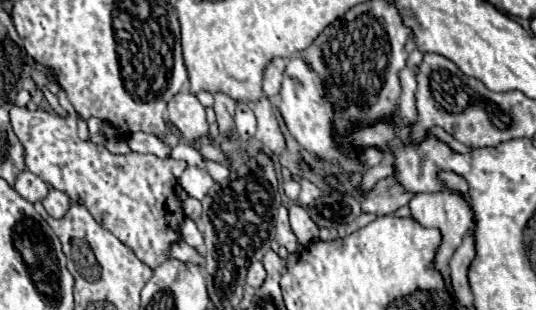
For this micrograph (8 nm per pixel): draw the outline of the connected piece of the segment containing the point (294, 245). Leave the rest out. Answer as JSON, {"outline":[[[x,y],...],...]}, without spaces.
{"outline":[[[286,207],[278,209],[278,221],[276,221],[276,241],[288,249],[288,253],[298,253],[300,249],[300,241],[294,235],[290,221],[288,221],[288,211]]]}

